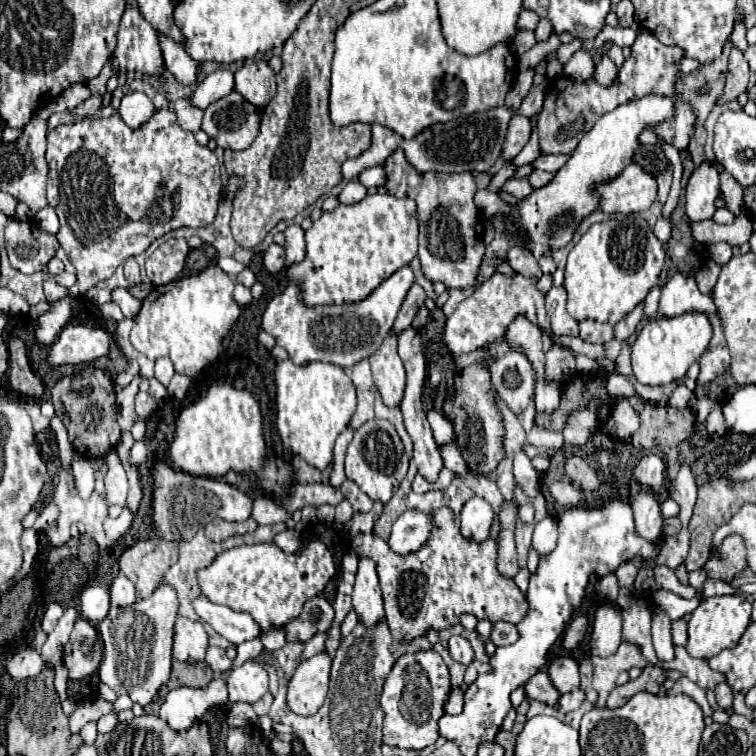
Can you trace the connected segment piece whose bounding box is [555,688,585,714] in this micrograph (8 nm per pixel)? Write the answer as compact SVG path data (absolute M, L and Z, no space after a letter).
M579 688L577 692L569 692L569 694L561 694L561 698L555 704L555 710L559 710L561 714L567 714L571 710L575 710L581 702L585 700L585 692Z

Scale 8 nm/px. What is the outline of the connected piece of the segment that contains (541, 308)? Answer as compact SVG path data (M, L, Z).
M495 272L491 278L487 278L465 302L459 304L459 308L445 322L443 340L445 340L451 356L473 352L477 348L489 346L495 340L503 338L509 322L517 314L525 314L539 328L549 328L549 320L545 314L545 296L537 290L535 282L537 280L521 276L521 274L509 278L499 272Z

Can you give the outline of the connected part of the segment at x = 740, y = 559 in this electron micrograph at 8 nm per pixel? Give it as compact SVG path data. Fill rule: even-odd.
M729 536L717 548L711 548L711 554L705 562L705 572L711 580L723 580L731 584L731 580L741 574L745 566L745 542L741 536Z

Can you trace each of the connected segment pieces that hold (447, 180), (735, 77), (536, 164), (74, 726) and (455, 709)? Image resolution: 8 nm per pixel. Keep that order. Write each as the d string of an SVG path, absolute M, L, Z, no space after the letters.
M397 148L383 164L387 174L385 188L389 194L403 194L417 202L419 210L419 260L423 276L429 282L443 282L447 288L471 288L475 286L477 272L483 262L483 216L479 214L473 196L477 190L471 172L445 174L445 176L417 176L413 174L443 174L443 172L417 172L405 158L403 150Z
M733 48L729 54L729 76L725 82L725 90L715 104L721 106L731 100L737 100L737 96L747 90L747 80L749 80L749 66L743 60L743 54L737 48Z
M549 154L549 156L539 156L539 158L535 158L533 162L531 162L531 166L533 168L539 168L539 170L547 170L547 172L557 172L557 168L561 168L561 164L565 164L565 160L567 160L567 156L565 154L559 154L559 156L555 156L555 154Z
M97 700L95 704L91 706L77 706L77 710L69 716L69 728L73 734L77 734L87 724L94 720L99 720L103 714L109 714L109 712L115 712L113 706L105 700Z
M457 686L457 688L451 690L451 696L449 696L447 704L445 704L445 712L447 714L459 714L461 708L463 708L463 688Z

